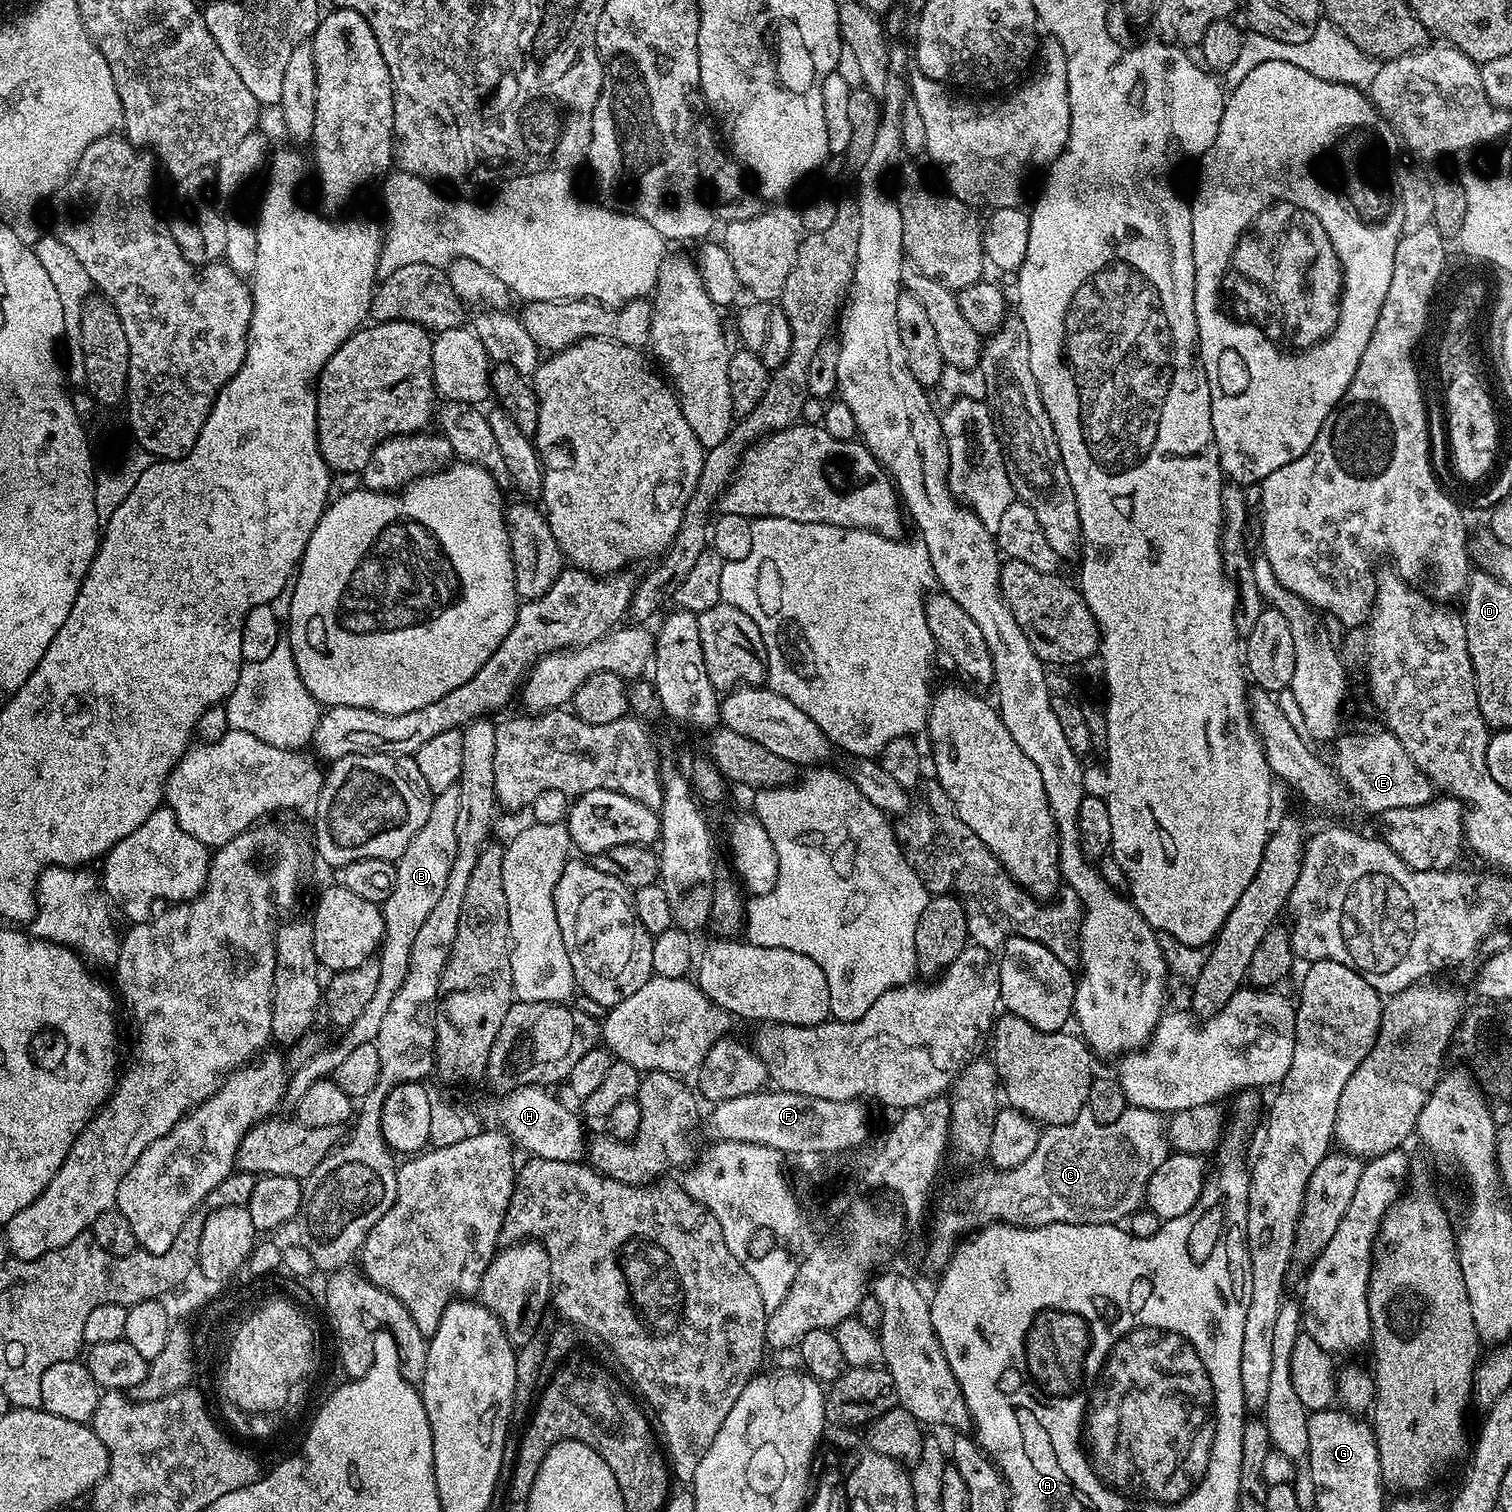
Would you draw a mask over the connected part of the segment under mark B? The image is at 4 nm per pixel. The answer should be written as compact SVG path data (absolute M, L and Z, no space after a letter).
M442 790L435 793L430 818L426 818L426 826L410 838L410 846L400 859L395 861L396 881L394 894L386 898L382 905L384 914L384 938L378 949L378 986L374 990L374 998L366 1002L362 1014L354 1018L354 1022L339 1033L340 1038L333 1048L321 1047L309 1060L303 1061L300 1068L293 1067L288 1077L288 1087L284 1090L284 1098L280 1102L279 1111L284 1114L295 1113L298 1102L302 1102L306 1090L314 1086L314 1082L329 1077L344 1062L349 1054L358 1046L374 1042L378 1038L378 1030L382 1027L382 1018L386 1018L386 1010L390 1010L390 1002L394 1002L394 994L406 982L406 974L410 970L410 950L414 946L414 938L422 922L434 910L438 898L442 898L442 890L446 890L446 878L450 878L450 866L454 866L454 858L458 850L458 838L454 834L454 825L458 822L458 790Z

